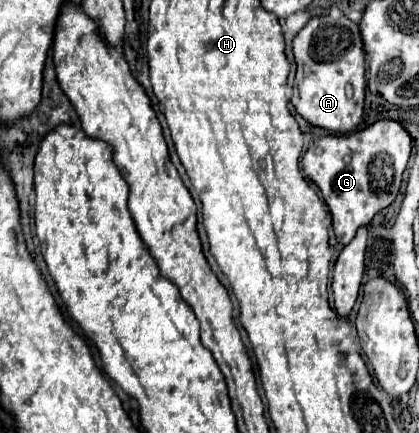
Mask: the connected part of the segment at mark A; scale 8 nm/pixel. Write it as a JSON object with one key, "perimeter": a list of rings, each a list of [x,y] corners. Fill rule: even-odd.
{"perimeter":[[[312,17],[306,27],[294,37],[292,41],[294,59],[296,59],[296,81],[294,81],[294,93],[292,103],[296,111],[310,121],[316,127],[328,129],[330,133],[348,133],[352,131],[360,119],[364,109],[364,91],[366,91],[366,51],[362,49],[362,35],[356,23],[352,23],[348,17],[332,19],[332,17]]]}

